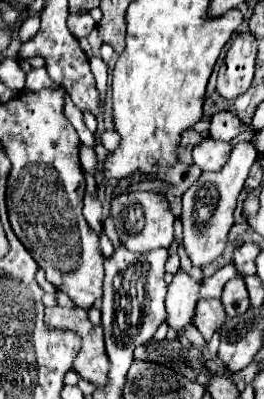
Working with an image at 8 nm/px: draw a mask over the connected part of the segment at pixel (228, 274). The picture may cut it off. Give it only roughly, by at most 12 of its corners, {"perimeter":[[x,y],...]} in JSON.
{"perimeter":[[231,263],[201,283],[201,297],[219,299],[233,275]]}

